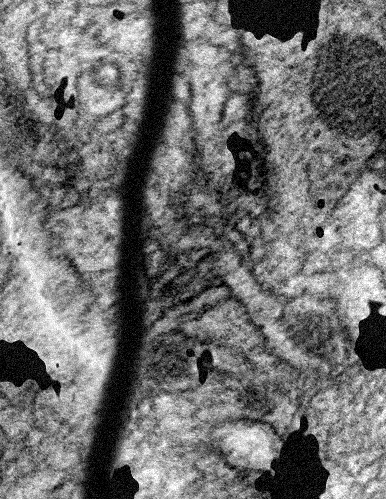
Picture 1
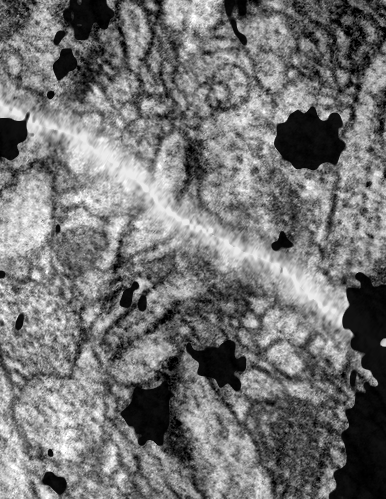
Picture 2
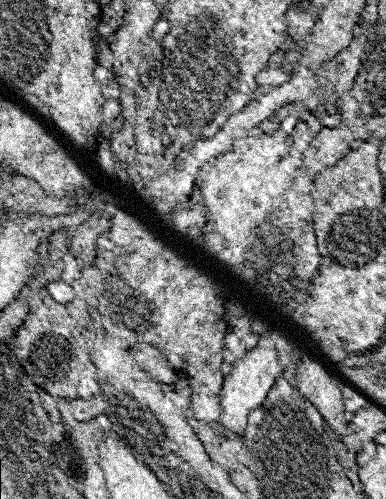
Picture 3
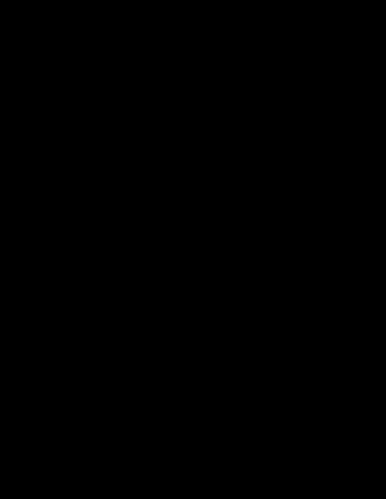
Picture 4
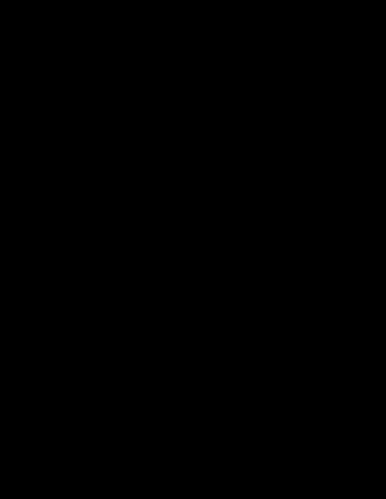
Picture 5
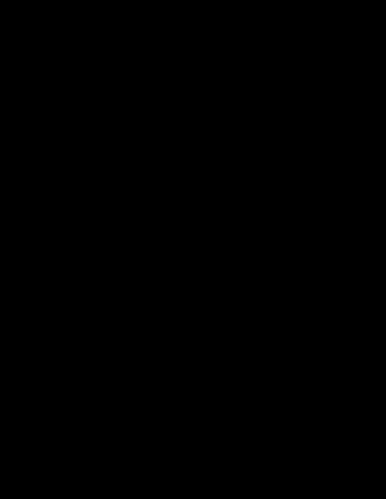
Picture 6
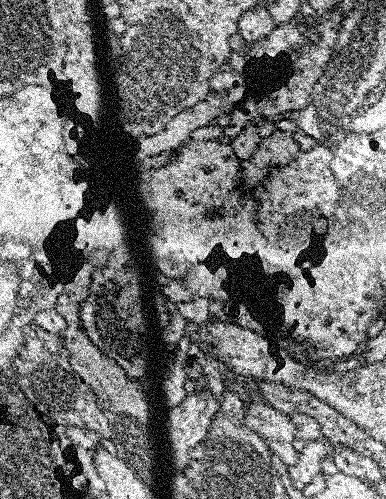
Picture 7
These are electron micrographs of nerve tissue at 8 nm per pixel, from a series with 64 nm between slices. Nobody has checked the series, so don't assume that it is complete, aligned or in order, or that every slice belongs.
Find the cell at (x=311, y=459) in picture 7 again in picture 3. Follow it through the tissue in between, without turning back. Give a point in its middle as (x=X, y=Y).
(x=367, y=424)

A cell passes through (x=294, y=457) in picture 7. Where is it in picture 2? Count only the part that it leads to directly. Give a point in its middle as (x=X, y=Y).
(x=284, y=357)

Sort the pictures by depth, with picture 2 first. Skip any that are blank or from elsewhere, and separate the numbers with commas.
2, 1, 3, 7

